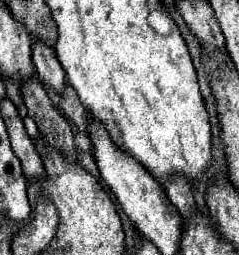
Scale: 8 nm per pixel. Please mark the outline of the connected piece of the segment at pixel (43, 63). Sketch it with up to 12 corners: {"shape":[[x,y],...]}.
{"shape":[[33,40],[31,58],[39,80],[61,92],[65,72],[43,40]]}

